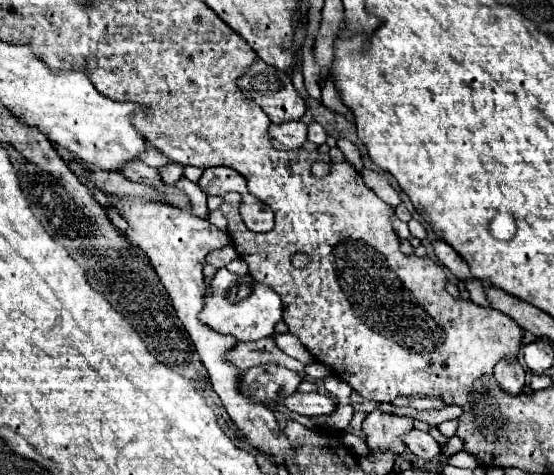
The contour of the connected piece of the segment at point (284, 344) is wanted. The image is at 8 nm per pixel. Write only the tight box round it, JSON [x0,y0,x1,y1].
[272,333,314,365]

